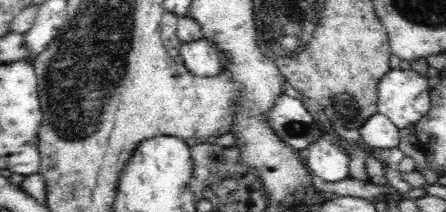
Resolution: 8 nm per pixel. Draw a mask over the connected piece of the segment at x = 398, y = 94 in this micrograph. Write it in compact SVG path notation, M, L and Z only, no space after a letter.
M395 68L381 77L378 85L378 112L399 128L419 122L430 110L428 78L415 70Z

